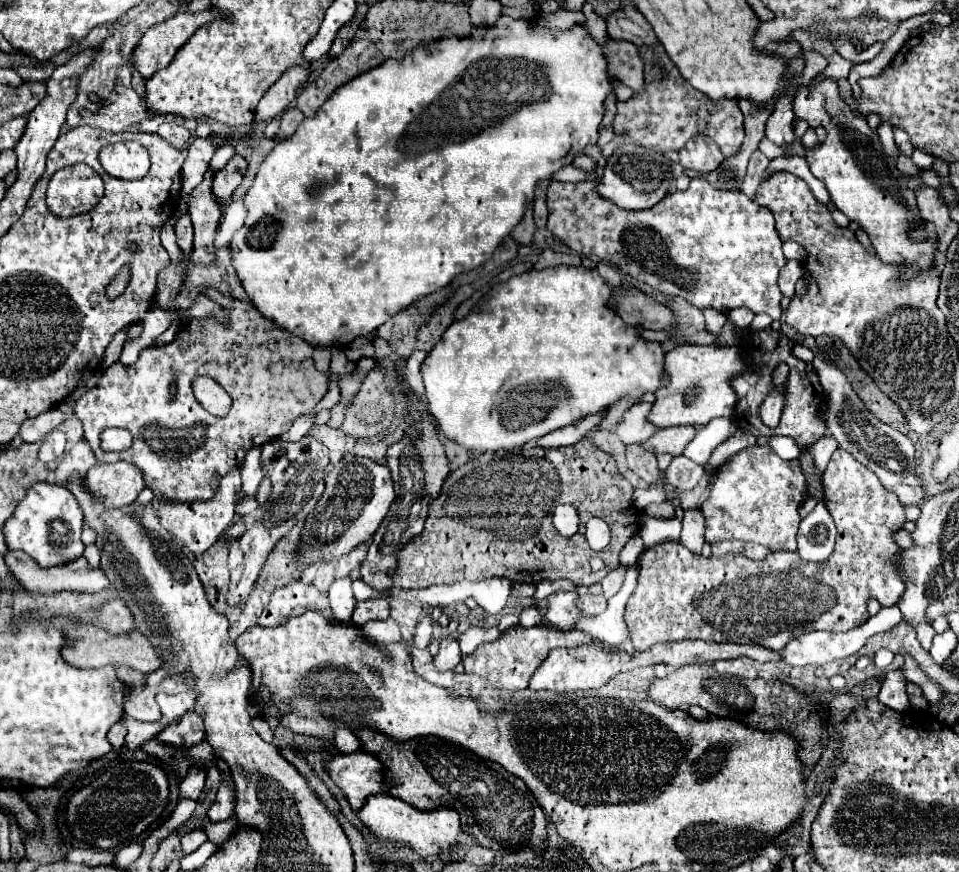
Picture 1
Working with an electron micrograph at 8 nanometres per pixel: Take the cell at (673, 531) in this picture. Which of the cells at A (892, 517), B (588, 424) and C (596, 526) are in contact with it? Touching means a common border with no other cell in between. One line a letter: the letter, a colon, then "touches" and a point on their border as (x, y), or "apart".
A: touches (661, 542)
B: apart
C: apart

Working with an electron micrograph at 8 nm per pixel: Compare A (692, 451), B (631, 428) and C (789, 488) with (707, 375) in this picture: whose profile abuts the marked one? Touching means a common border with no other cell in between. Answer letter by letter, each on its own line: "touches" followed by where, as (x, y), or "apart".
A: touches (716, 418)
B: touches (648, 414)
C: apart

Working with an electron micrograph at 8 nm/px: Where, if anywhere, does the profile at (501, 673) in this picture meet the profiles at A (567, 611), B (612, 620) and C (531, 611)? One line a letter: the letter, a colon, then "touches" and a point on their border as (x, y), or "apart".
A: touches (561, 629)
B: touches (587, 632)
C: touches (530, 626)

